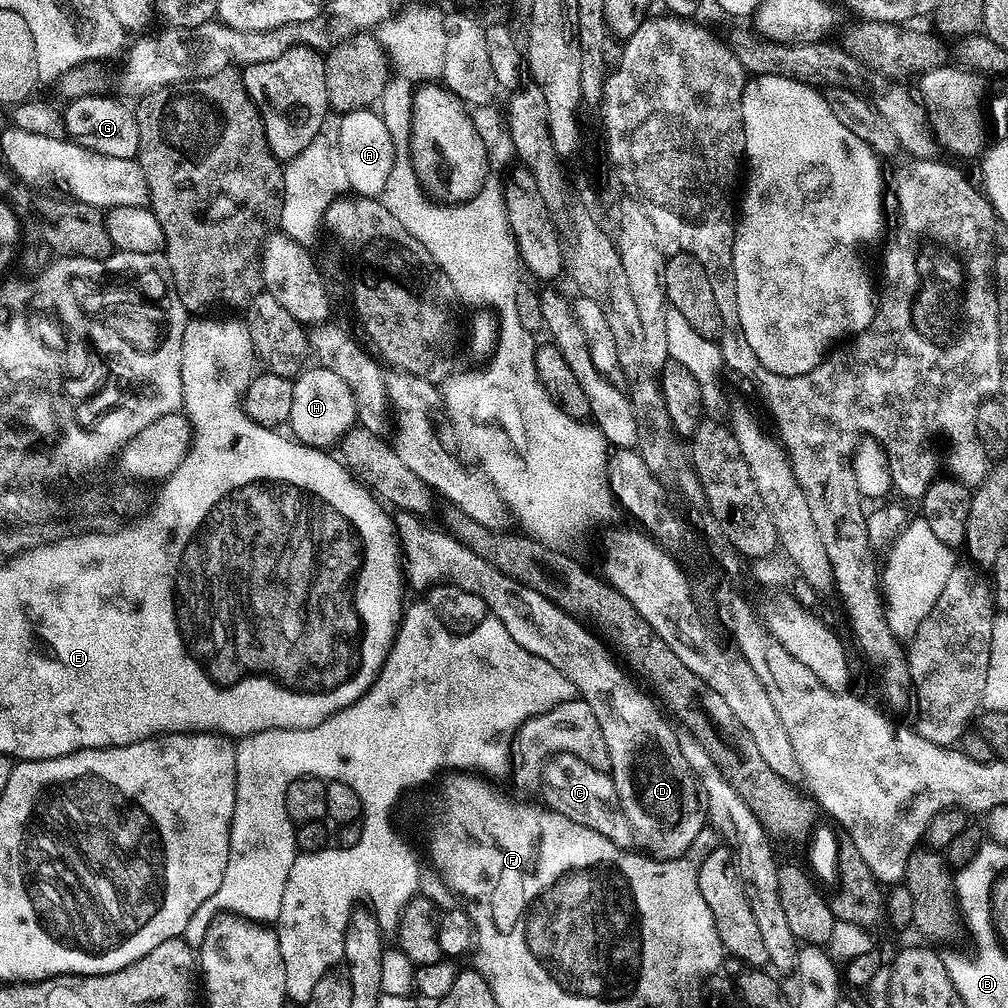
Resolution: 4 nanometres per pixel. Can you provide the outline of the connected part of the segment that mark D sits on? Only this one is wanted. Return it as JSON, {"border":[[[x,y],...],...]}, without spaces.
{"border":[[[397,511],[394,516],[394,533],[398,547],[402,553],[402,572],[416,588],[421,590],[439,582],[453,584],[462,590],[470,590],[470,594],[478,594],[482,602],[486,602],[489,613],[506,626],[506,634],[522,650],[550,662],[554,670],[558,670],[572,683],[575,695],[585,700],[594,710],[594,718],[602,726],[602,738],[606,738],[606,750],[610,754],[610,775],[618,790],[618,798],[626,818],[636,835],[635,843],[654,860],[676,859],[683,855],[690,842],[698,833],[706,828],[705,804],[701,788],[695,774],[690,770],[686,758],[682,758],[682,750],[676,741],[677,733],[660,717],[658,709],[651,700],[643,696],[636,688],[623,688],[620,683],[624,676],[618,665],[612,661],[607,650],[579,624],[577,617],[571,612],[558,607],[550,598],[538,594],[530,586],[502,574],[486,558],[478,558],[474,550],[462,546],[456,537],[447,531],[439,532],[436,528],[424,524],[421,517],[411,516],[409,512]]]}

